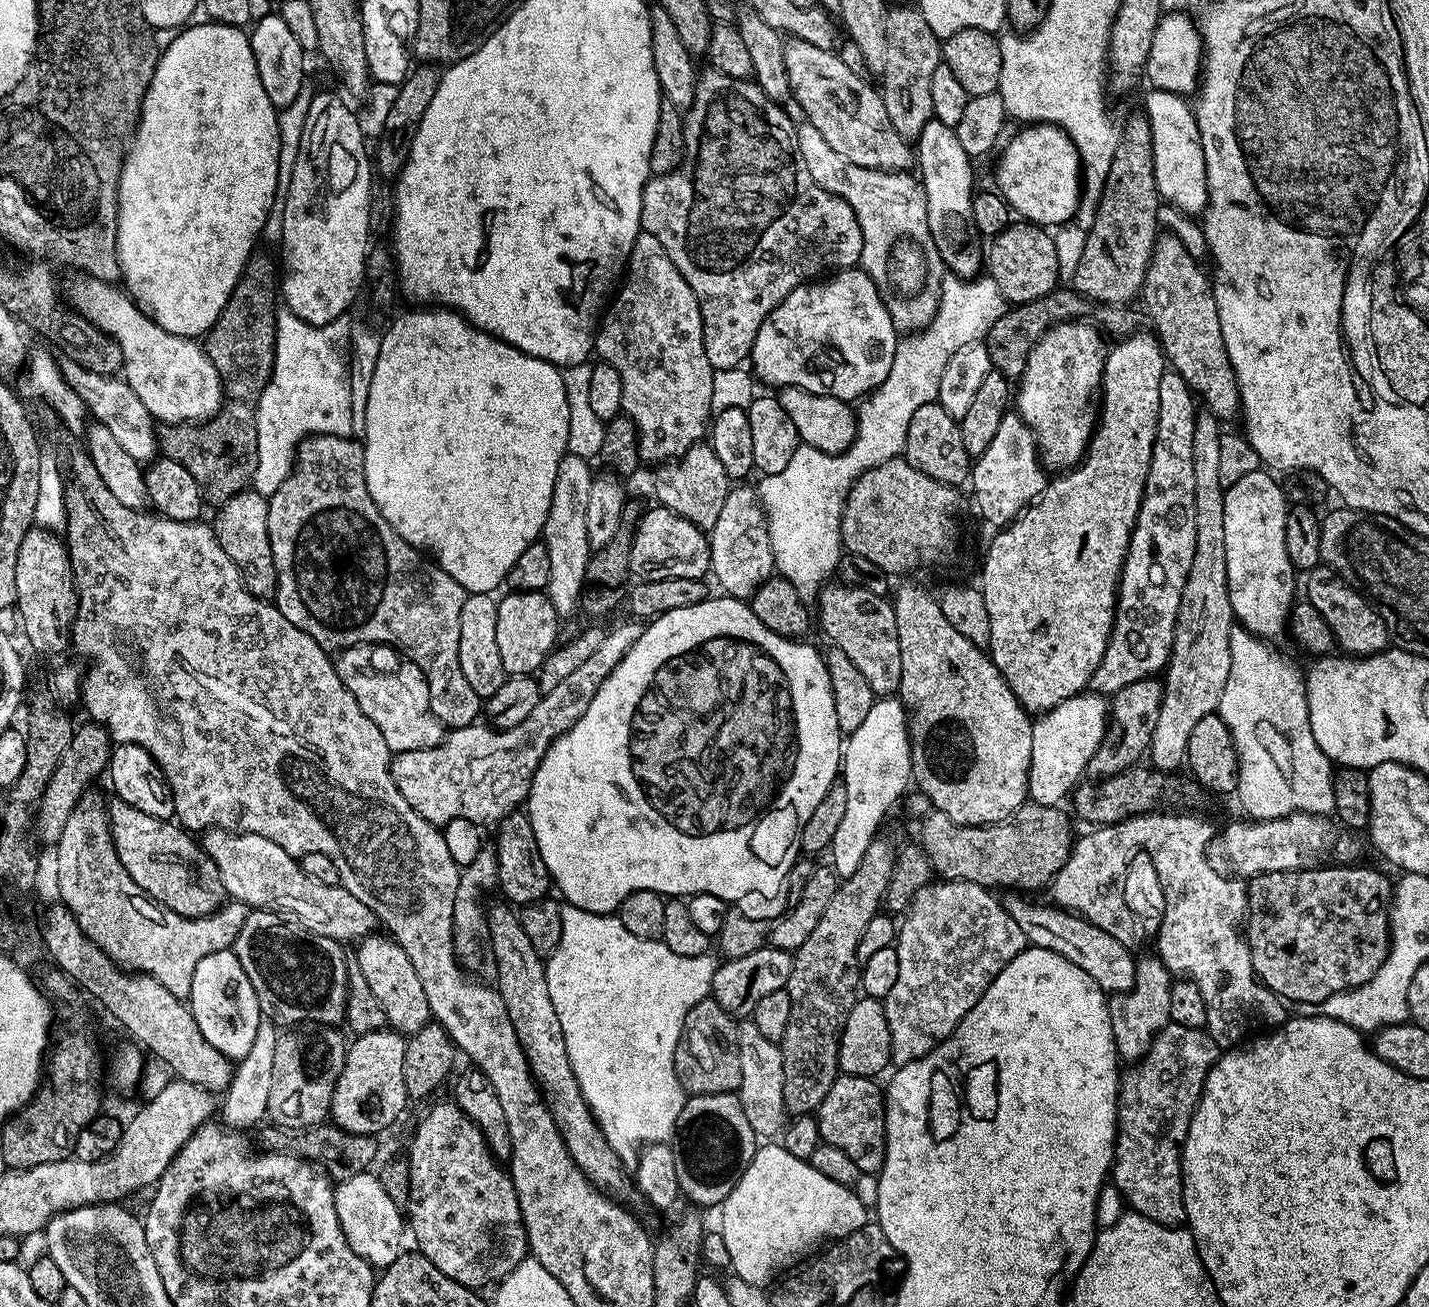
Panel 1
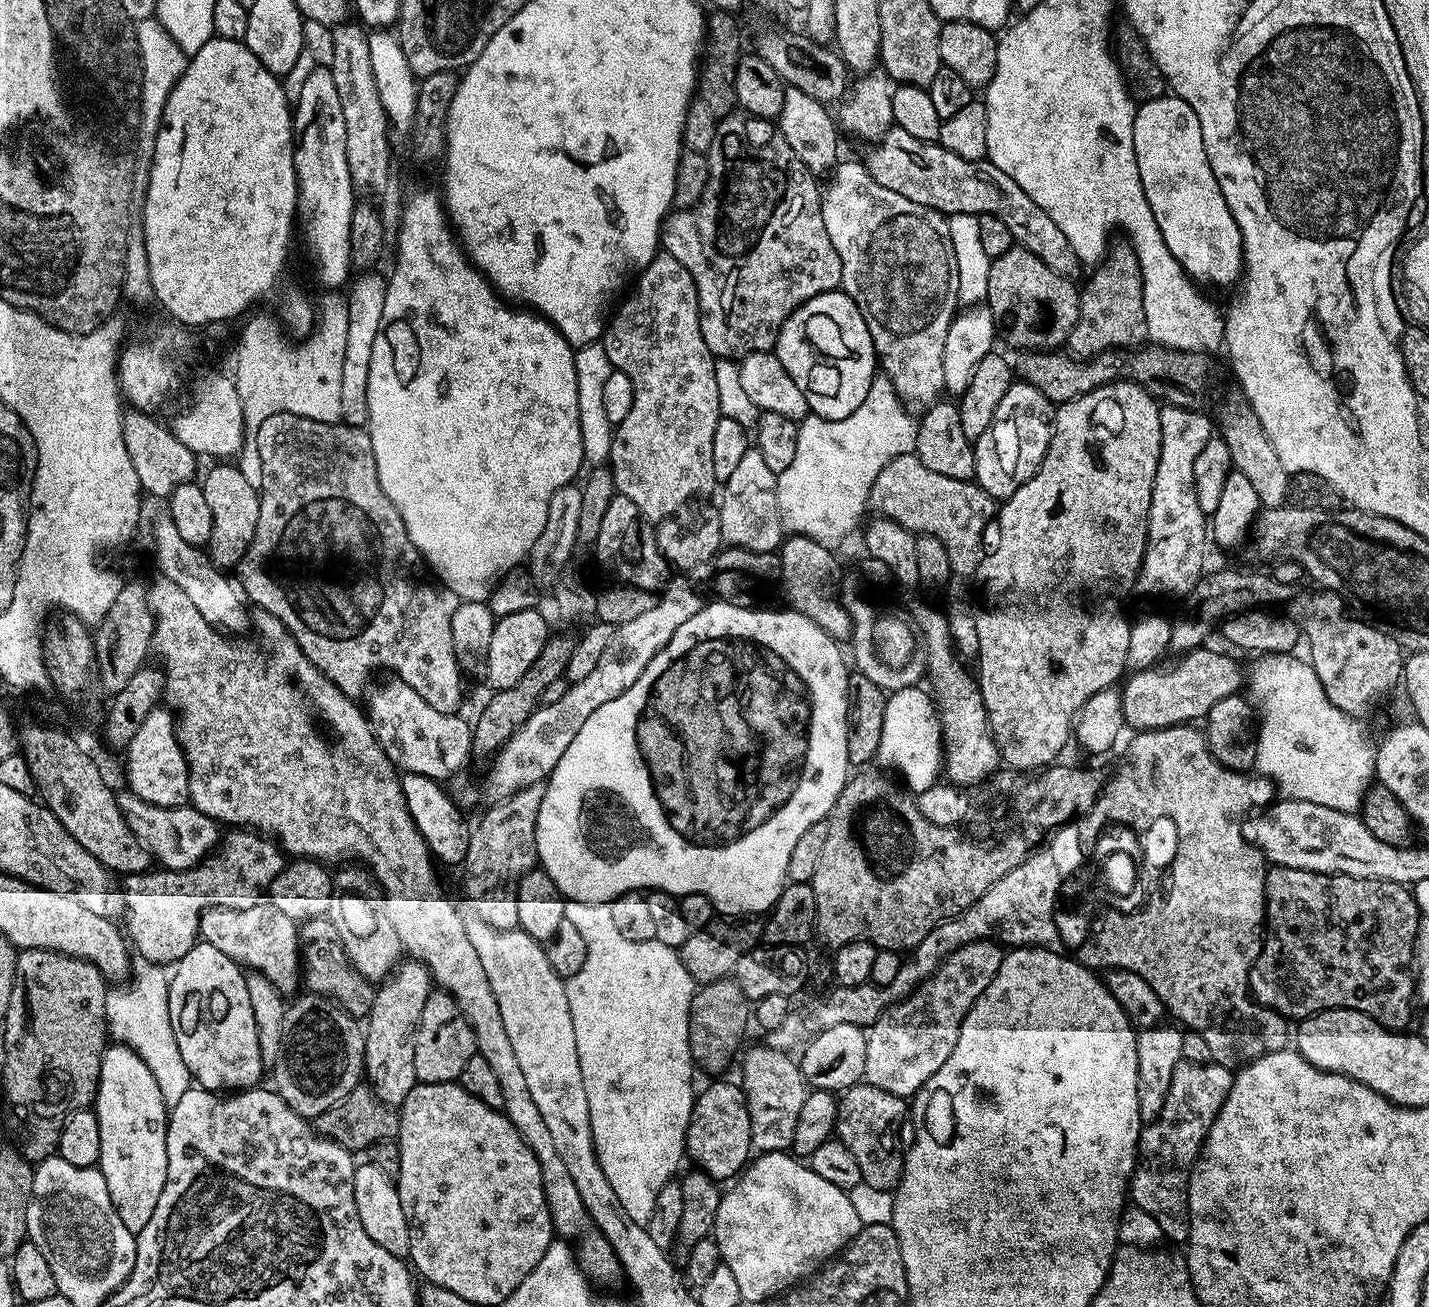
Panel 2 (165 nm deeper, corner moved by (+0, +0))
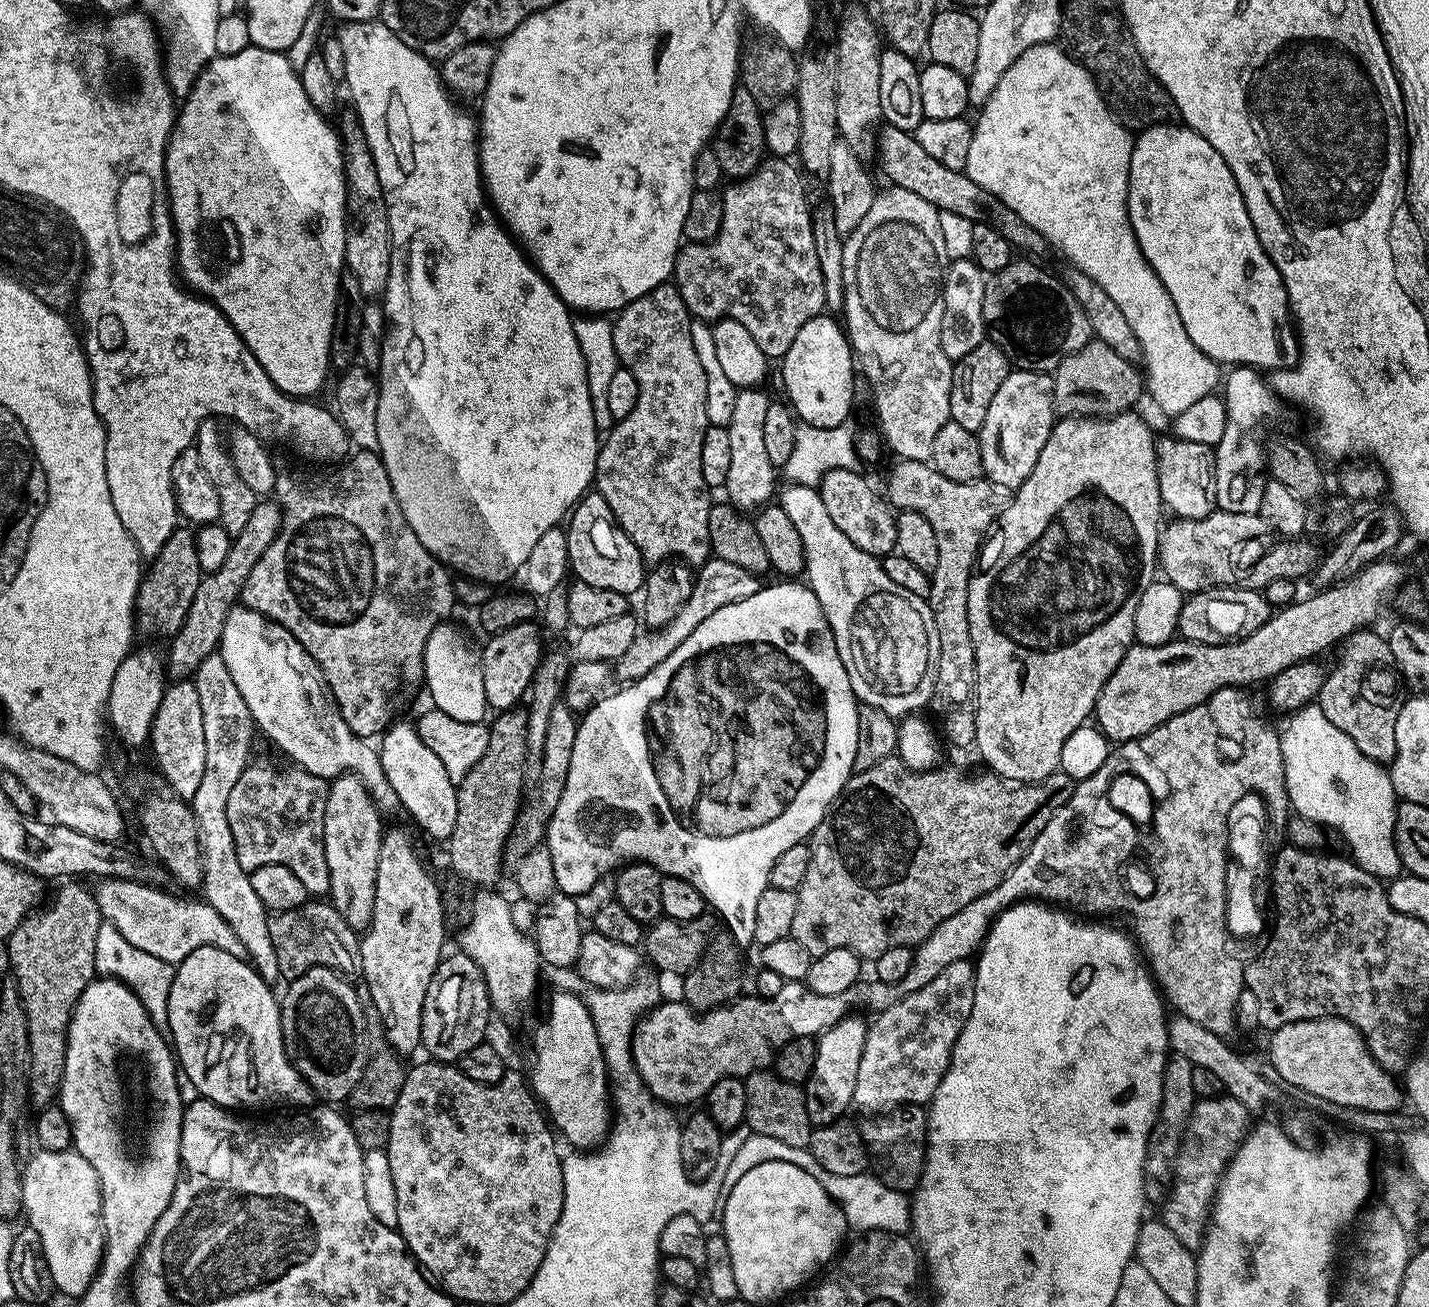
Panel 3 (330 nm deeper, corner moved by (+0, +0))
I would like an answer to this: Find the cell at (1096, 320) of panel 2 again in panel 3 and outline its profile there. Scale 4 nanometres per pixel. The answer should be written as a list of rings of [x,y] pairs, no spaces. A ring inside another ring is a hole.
[[[1095,338],[1089,340],[1086,346],[1082,346],[1082,350],[1070,354],[1059,364],[1054,370],[1052,381],[1054,382],[1056,410],[1061,417],[1103,418],[1117,416],[1120,412],[1129,411],[1135,405],[1132,403],[1139,398],[1140,392],[1142,396],[1146,388],[1141,369],[1133,361],[1122,358],[1122,354],[1110,350],[1110,346],[1106,346],[1102,341]]]

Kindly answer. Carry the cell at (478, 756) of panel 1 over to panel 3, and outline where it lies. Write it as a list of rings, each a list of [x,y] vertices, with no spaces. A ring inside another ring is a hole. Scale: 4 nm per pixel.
[[[710,558],[699,565],[690,598],[686,598],[686,606],[682,606],[682,610],[674,614],[674,618],[665,628],[641,631],[634,638],[630,650],[626,650],[626,654],[622,654],[622,658],[615,661],[615,679],[620,679],[620,682],[641,680],[646,674],[650,674],[650,670],[654,670],[654,666],[658,666],[658,662],[666,662],[666,658],[670,658],[670,654],[674,654],[674,650],[678,650],[678,646],[682,646],[682,642],[686,642],[686,638],[690,638],[690,634],[694,634],[694,630],[698,630],[698,626],[702,626],[702,622],[710,618],[710,614],[714,614],[714,610],[722,610],[722,606],[742,602],[742,598],[750,598],[750,594],[754,594],[761,587],[762,580],[757,573],[742,570],[742,566],[734,566],[731,562]]]

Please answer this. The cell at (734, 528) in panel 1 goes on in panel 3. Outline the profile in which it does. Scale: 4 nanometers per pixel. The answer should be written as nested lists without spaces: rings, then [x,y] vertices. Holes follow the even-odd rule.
[[[759,387],[741,388],[736,393],[734,418],[726,425],[730,434],[730,470],[728,471],[723,491],[728,492],[727,503],[741,510],[759,510],[773,499],[777,491],[776,476],[778,470],[766,455],[764,444],[764,419],[770,403],[770,397],[760,392]]]

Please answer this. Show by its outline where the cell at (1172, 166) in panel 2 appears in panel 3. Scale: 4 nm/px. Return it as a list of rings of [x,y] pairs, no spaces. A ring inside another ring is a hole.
[[[1165,122],[1151,124],[1143,129],[1132,141],[1132,153],[1130,154],[1130,182],[1128,183],[1128,217],[1130,226],[1134,230],[1134,238],[1142,250],[1148,265],[1158,274],[1162,286],[1170,294],[1174,306],[1178,310],[1178,318],[1182,318],[1182,326],[1186,334],[1190,334],[1190,342],[1202,350],[1210,359],[1215,360],[1221,366],[1247,366],[1257,370],[1279,370],[1281,368],[1293,368],[1300,357],[1300,341],[1294,323],[1292,307],[1288,305],[1286,286],[1282,282],[1282,274],[1278,274],[1278,266],[1266,254],[1262,242],[1258,242],[1258,234],[1254,230],[1254,222],[1250,222],[1250,214],[1246,202],[1242,198],[1242,190],[1238,190],[1238,182],[1226,166],[1222,154],[1202,138],[1193,128],[1183,123]]]

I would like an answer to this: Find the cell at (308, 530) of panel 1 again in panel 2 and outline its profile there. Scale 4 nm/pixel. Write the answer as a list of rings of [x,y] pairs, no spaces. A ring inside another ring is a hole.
[[[278,413],[262,422],[255,438],[261,458],[262,482],[258,489],[258,530],[254,536],[251,553],[246,560],[246,567],[243,569],[244,576],[242,575],[245,597],[257,609],[270,612],[282,621],[288,633],[306,654],[306,658],[310,658],[313,666],[326,678],[330,678],[330,682],[334,682],[334,686],[338,686],[342,694],[353,698],[363,697],[369,687],[368,679],[379,668],[385,668],[388,674],[394,674],[395,679],[406,682],[406,686],[414,686],[414,690],[418,690],[418,694],[422,694],[422,698],[426,698],[426,702],[430,702],[434,710],[442,710],[442,714],[459,713],[460,703],[464,700],[465,681],[454,654],[450,622],[454,619],[454,610],[461,599],[454,594],[452,588],[434,575],[424,555],[416,549],[414,542],[410,542],[410,534],[406,530],[406,522],[402,522],[402,514],[398,514],[394,502],[386,498],[386,490],[382,490],[378,482],[378,462],[374,462],[374,446],[367,427],[355,428],[343,422],[331,424],[314,421],[310,417],[299,417],[298,414]]]

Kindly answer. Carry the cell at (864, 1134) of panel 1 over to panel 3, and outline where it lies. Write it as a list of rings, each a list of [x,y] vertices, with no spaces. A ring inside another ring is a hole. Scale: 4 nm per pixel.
[[[905,1104],[899,1108],[889,1108],[887,1112],[872,1114],[865,1124],[859,1125],[864,1145],[868,1151],[871,1171],[886,1186],[907,1194],[915,1193],[920,1186],[920,1175],[924,1172],[924,1153],[928,1151],[928,1114],[921,1105]]]

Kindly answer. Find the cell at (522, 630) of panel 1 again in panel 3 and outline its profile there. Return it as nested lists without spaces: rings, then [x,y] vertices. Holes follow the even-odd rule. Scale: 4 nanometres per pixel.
[[[529,622],[510,626],[510,630],[502,630],[489,635],[487,639],[488,645],[482,648],[480,658],[482,687],[486,690],[486,702],[489,709],[502,713],[508,709],[515,709],[525,699],[526,693],[532,685],[535,670],[541,661],[542,637],[539,627],[535,623]]]

